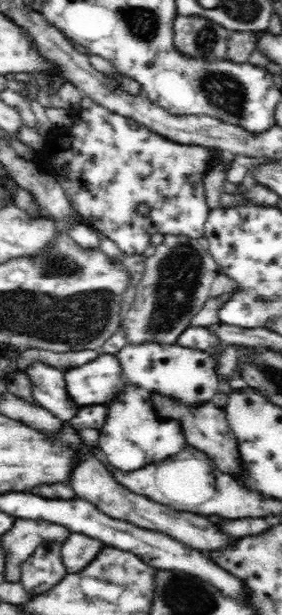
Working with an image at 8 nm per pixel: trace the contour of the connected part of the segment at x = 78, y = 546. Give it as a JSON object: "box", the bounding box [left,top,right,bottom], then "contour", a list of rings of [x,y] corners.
{"box":[62,533,99,572],"contour":[[[71,533],[62,542],[62,557],[66,572],[77,572],[82,569],[95,555],[99,548],[99,540],[83,535]]]}

